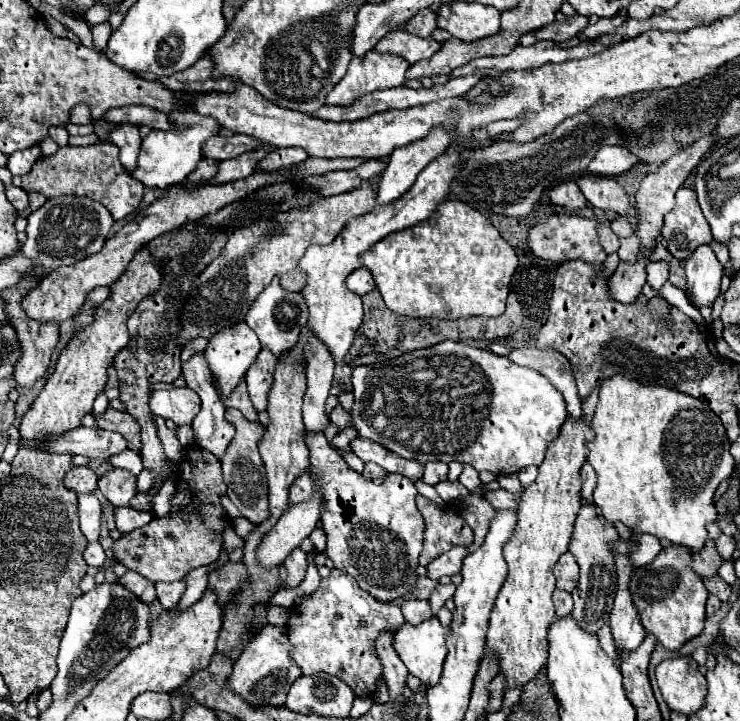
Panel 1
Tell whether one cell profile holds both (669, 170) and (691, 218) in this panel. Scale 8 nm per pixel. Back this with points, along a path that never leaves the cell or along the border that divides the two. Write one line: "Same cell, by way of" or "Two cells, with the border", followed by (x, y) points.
Two cells, with the border (661, 236), (660, 231), (663, 225), (664, 215), (668, 211), (671, 211), (673, 209), (673, 206), (675, 205), (675, 194), (684, 185)

